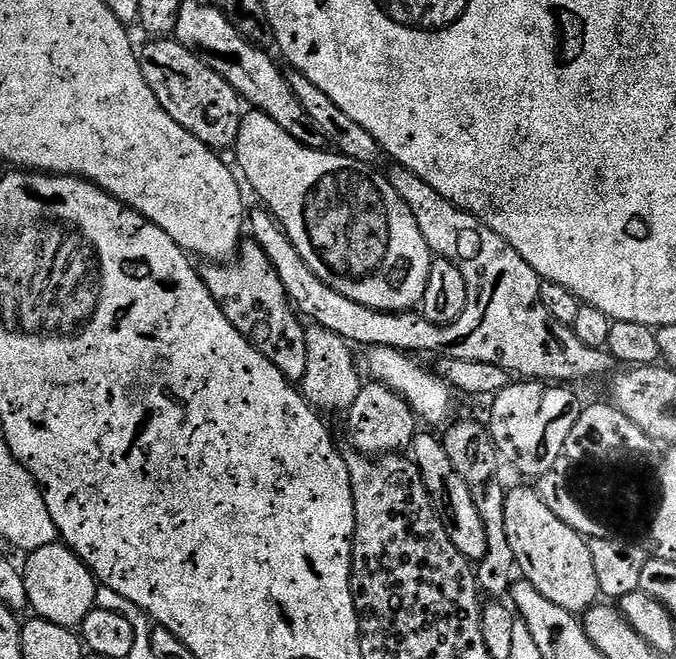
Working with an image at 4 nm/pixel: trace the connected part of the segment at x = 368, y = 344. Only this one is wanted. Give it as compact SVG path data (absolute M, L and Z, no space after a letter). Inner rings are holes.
M256 206L253 212L251 209L247 213L246 228L250 236L252 232L251 239L262 250L262 254L270 258L270 266L274 266L295 311L301 317L309 316L307 319L311 323L340 335L350 345L364 344L365 349L386 346L409 354L420 354L416 352L428 354L433 353L436 344L440 344L440 336L448 340L448 332L436 332L439 325L424 319L419 311L383 312L377 308L353 302L352 299L346 298L346 294L338 294L338 290L326 286L326 282L322 282L322 278L318 278L318 274L314 274L314 270L310 270L306 262L302 262L302 254L294 250L294 242L290 242L290 238L280 227L276 217L263 207Z

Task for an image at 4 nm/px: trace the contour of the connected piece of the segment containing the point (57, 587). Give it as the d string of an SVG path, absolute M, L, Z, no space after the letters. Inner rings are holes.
M63 542L42 546L28 553L22 575L28 595L28 608L46 622L75 629L96 608L98 581L91 570L76 557L75 552Z

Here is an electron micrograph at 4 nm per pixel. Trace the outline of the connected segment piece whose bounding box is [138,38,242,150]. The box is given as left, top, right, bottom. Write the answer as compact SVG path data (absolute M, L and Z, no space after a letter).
M156 38L148 43L152 44L138 52L140 69L150 90L154 90L154 98L162 102L162 110L207 148L231 149L238 138L242 115L242 101L234 86L174 38Z

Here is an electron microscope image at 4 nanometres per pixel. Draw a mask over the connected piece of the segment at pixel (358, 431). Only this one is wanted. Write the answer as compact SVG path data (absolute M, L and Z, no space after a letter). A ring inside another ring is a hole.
M368 382L346 413L348 432L352 435L352 444L365 457L379 458L403 453L411 449L412 440L418 431L418 417L404 397L390 390L385 384Z

